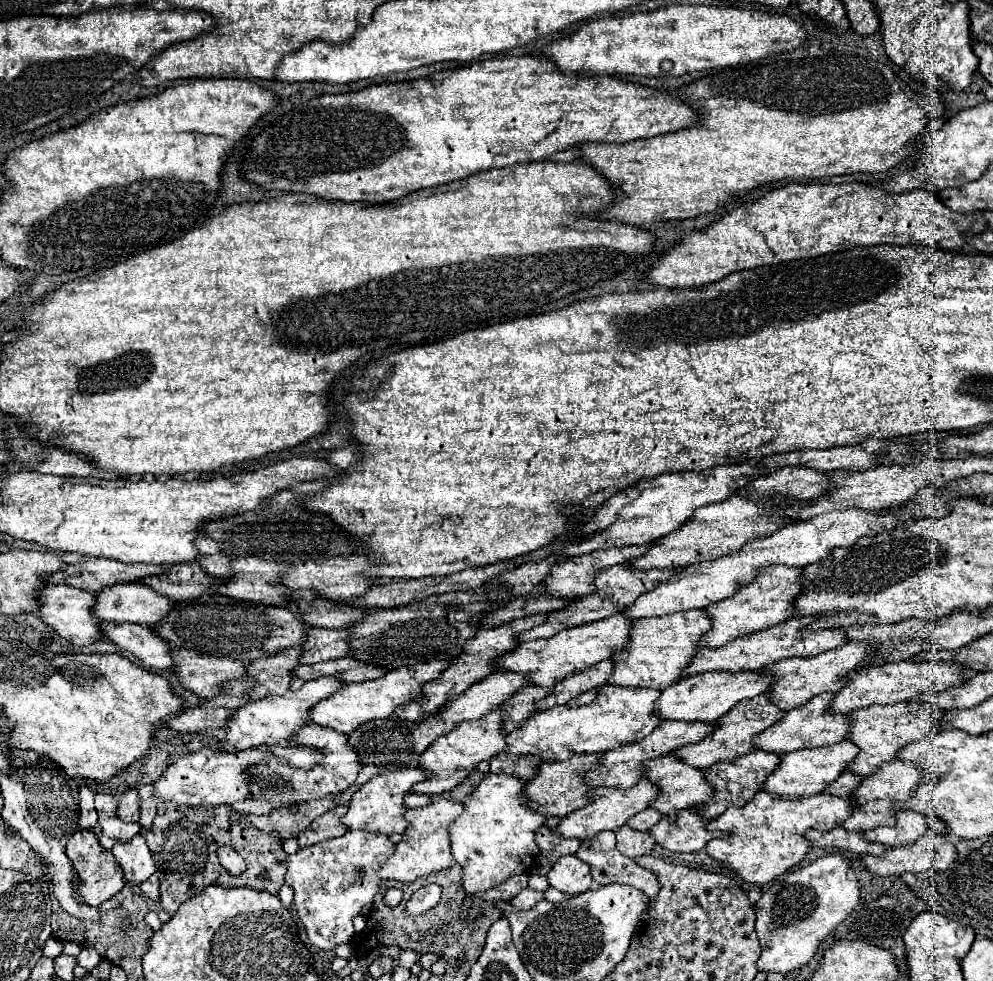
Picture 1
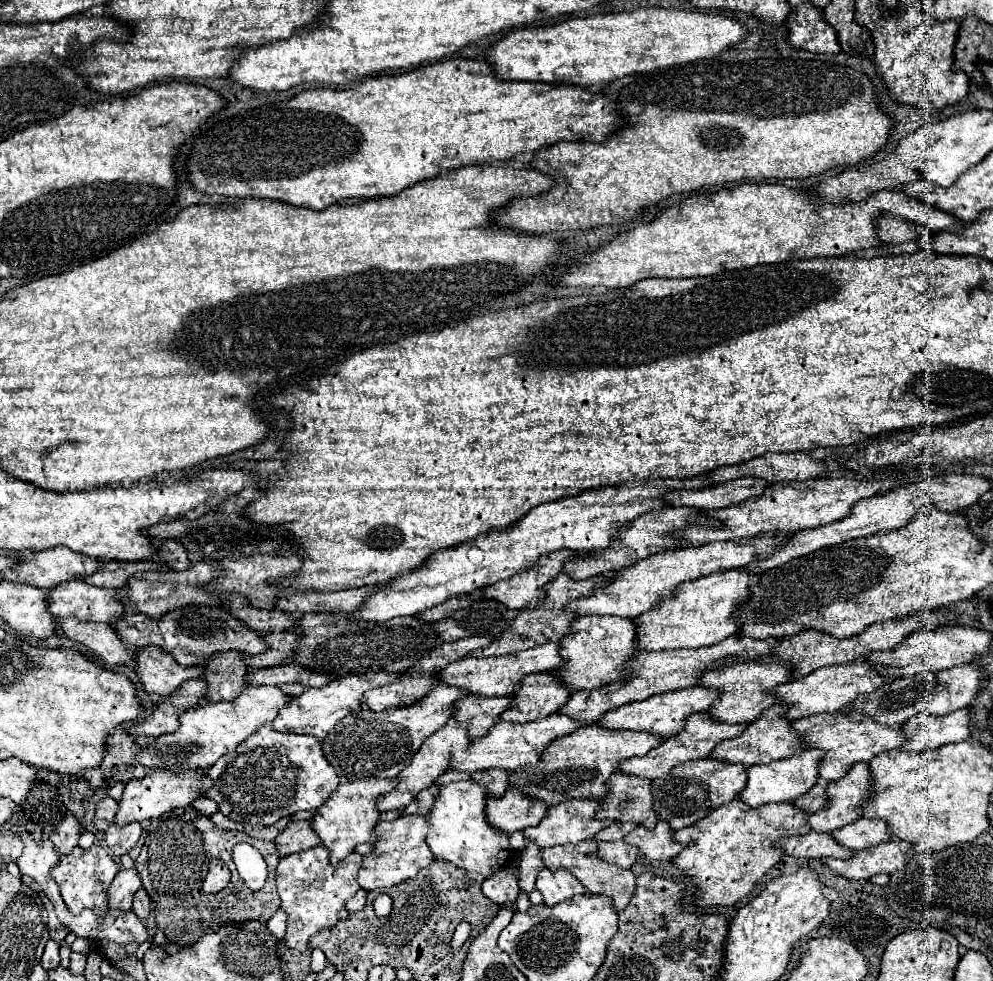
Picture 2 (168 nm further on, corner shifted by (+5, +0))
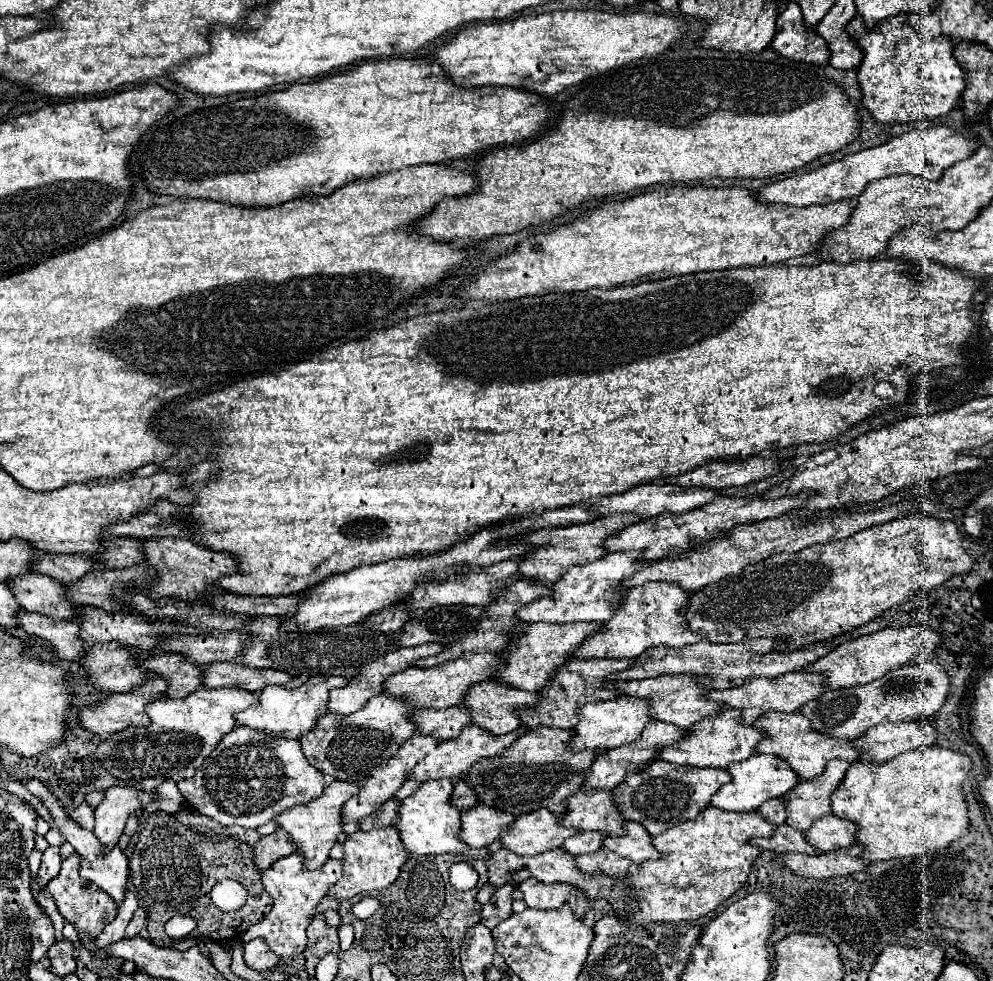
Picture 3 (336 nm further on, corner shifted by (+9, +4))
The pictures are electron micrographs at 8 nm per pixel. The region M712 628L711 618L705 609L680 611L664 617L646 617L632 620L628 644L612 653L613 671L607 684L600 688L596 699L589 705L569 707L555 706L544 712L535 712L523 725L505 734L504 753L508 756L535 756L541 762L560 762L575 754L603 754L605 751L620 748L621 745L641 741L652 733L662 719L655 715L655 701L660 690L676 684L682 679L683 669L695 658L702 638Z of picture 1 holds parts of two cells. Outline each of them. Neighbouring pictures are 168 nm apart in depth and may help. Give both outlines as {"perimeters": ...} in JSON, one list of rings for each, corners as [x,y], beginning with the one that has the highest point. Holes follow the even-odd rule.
{"perimeters":[[[[705,609],[680,611],[664,617],[632,620],[628,644],[612,653],[613,671],[607,684],[633,688],[666,689],[682,679],[683,669],[695,658],[702,638],[712,628]]],[[[604,684],[589,705],[555,706],[532,714],[518,729],[505,734],[503,752],[508,756],[535,756],[541,762],[560,762],[575,754],[603,754],[621,745],[644,740],[662,721],[655,715],[658,697],[658,689]]]]}

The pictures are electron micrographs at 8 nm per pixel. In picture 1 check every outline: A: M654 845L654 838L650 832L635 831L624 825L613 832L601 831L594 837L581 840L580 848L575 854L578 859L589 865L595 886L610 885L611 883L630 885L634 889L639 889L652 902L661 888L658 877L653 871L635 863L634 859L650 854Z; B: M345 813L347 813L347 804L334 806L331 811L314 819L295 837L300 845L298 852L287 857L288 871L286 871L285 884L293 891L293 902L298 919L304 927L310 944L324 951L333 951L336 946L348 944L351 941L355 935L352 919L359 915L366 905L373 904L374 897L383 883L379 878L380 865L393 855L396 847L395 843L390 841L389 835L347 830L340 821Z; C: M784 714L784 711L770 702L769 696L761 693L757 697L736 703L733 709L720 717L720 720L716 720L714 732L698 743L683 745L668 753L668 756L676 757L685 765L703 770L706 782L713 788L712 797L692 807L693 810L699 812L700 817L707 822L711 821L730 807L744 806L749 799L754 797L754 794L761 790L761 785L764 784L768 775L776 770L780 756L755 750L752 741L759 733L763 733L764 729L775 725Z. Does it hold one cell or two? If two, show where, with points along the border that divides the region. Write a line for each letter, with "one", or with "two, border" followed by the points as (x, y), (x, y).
A: two, border (614, 832), (615, 846), (625, 856), (633, 860)
B: two, border (346, 831), (339, 836), (300, 848)
C: two, border (754, 750), (737, 756), (732, 760), (719, 760), (702, 769)

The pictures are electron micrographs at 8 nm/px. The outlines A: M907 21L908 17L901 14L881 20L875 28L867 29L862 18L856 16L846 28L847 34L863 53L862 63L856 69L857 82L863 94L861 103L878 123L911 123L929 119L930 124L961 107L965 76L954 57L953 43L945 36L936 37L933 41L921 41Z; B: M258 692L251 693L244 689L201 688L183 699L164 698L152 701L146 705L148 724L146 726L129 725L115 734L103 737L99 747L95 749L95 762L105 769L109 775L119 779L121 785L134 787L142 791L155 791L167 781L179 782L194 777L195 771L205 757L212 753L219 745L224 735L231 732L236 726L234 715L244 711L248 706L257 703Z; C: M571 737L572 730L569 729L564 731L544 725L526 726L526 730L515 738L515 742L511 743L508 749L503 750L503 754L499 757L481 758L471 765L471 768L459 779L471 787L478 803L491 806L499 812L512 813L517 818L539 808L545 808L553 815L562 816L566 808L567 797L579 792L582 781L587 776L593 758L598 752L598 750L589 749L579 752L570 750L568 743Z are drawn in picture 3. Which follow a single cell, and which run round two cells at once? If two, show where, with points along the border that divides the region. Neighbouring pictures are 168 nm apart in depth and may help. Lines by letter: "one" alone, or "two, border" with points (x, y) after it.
A: one
B: one
C: one

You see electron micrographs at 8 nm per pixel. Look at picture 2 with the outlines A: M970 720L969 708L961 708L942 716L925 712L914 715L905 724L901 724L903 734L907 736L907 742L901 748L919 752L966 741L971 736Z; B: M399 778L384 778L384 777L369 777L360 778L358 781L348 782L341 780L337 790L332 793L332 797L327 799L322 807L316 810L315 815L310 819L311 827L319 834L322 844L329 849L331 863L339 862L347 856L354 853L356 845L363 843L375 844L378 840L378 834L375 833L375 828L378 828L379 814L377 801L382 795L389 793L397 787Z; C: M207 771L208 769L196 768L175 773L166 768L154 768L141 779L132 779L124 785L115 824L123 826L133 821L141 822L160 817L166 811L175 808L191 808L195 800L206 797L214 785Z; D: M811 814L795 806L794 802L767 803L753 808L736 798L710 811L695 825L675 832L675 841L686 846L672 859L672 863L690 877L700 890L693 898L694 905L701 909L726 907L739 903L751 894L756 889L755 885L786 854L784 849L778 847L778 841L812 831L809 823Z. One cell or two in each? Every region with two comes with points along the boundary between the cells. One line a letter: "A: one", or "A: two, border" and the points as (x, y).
A: one
B: one
C: one
D: one

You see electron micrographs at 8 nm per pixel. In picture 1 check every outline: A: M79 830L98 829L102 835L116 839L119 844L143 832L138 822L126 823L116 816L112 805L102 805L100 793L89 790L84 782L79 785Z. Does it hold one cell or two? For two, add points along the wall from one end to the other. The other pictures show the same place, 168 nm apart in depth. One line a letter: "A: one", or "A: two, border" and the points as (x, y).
A: two, border (95, 793), (94, 808), (98, 828)

